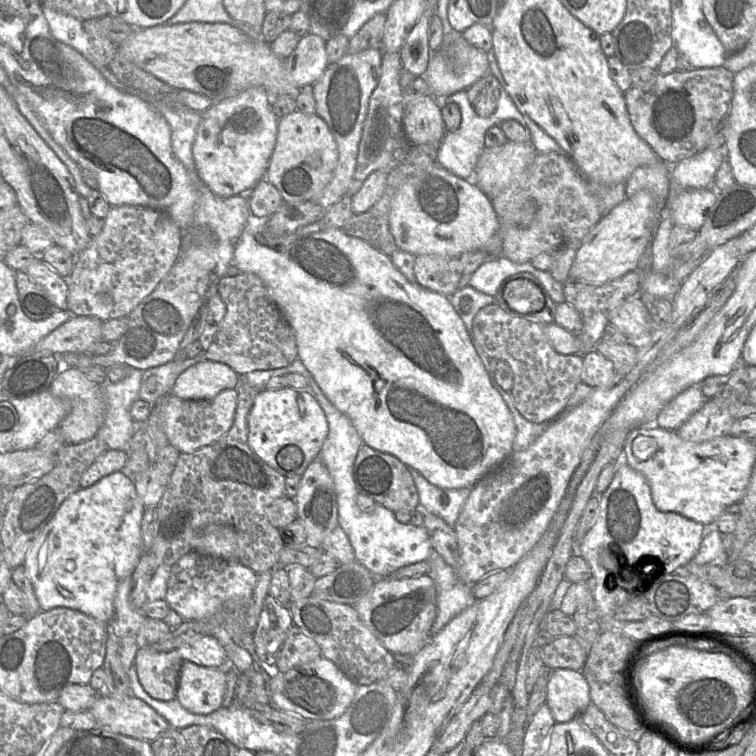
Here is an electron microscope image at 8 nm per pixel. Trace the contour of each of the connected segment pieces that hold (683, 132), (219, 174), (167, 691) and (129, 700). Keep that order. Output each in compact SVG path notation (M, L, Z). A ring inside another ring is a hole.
M724 66L655 73L646 83L632 84L624 92L631 124L660 160L675 165L706 148L717 125L729 112L733 78Z
M251 87L240 94L216 101L201 112L192 147L200 180L216 195L247 194L265 178L278 132L278 117L272 111L272 97L265 89Z
M145 646L138 649L134 665L145 692L153 699L170 701L177 697L182 662L178 650L159 652Z
M100 695L89 711L96 718L98 727L150 743L170 727L154 709L133 695Z

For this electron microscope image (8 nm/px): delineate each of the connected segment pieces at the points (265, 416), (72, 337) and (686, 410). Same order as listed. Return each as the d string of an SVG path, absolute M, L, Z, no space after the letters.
M292 387L259 391L248 415L249 447L259 458L284 477L301 477L309 464L318 458L327 434L328 422L318 401L312 394Z
M74 316L44 337L30 352L48 351L54 355L86 352L102 340L103 321L94 316Z
M692 385L669 401L655 418L655 425L665 430L676 430L705 403L699 385Z

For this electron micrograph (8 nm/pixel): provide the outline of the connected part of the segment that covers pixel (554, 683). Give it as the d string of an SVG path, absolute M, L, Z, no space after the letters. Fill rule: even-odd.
M553 669L547 685L545 702L556 722L578 717L591 703L590 689L581 671Z

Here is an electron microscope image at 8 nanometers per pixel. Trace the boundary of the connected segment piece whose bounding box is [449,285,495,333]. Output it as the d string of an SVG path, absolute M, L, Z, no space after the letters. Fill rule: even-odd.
M470 285L457 289L449 300L470 333L477 312L495 302L494 296L477 291Z

